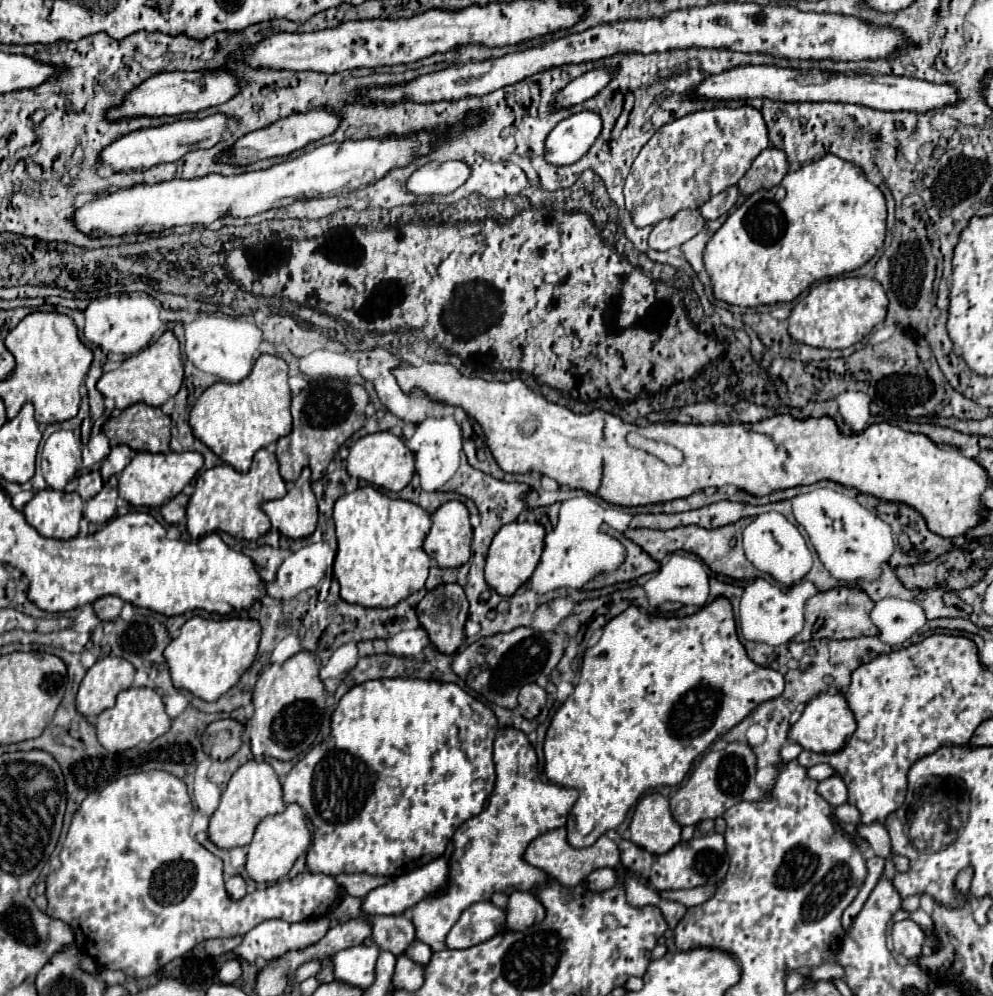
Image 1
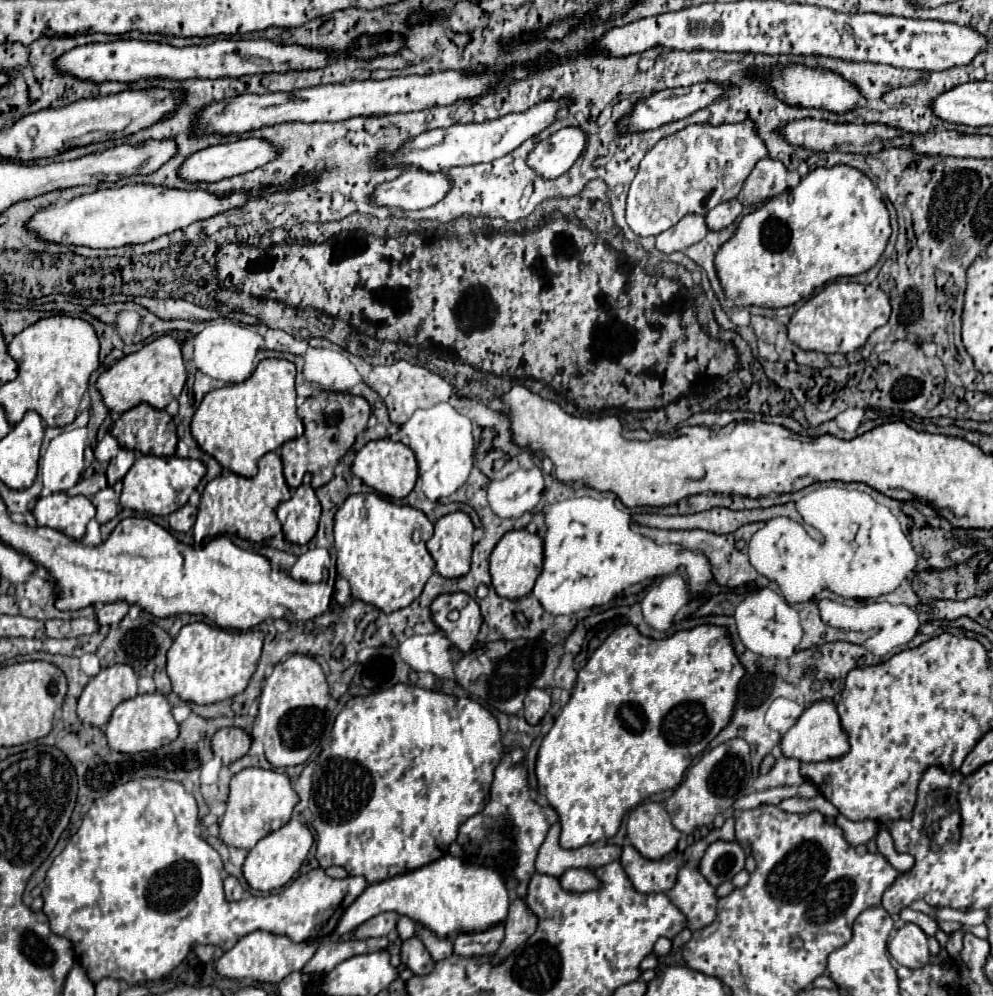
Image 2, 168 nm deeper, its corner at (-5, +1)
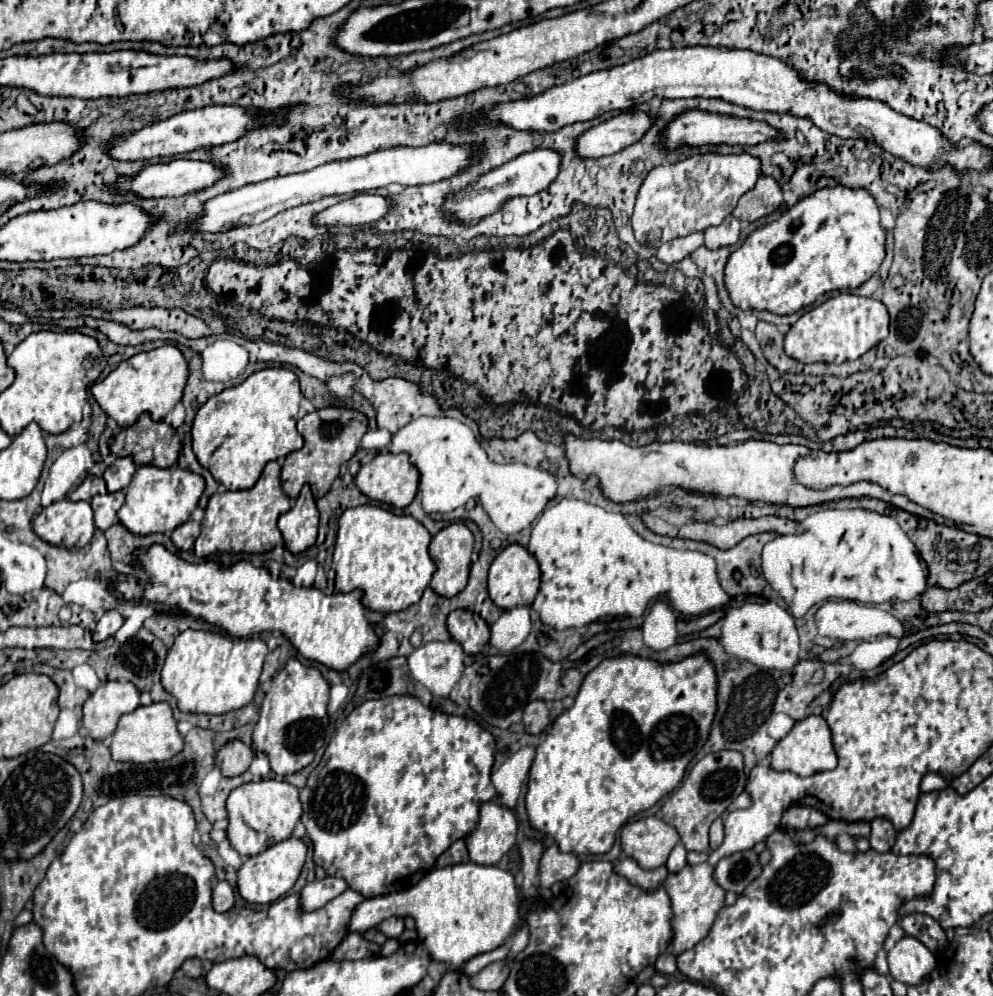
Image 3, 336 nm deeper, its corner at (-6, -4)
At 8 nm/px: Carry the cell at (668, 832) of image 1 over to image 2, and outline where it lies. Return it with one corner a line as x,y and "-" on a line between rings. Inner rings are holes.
644,802
628,816
628,840
648,860
660,860
676,850
680,830
670,822
670,816
660,802

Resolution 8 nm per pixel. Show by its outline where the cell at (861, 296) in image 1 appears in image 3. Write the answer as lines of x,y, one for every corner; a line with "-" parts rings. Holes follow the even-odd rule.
851,293
829,297
821,305
807,311
785,335
785,353
801,363
843,363
859,359
889,331
889,313
883,301

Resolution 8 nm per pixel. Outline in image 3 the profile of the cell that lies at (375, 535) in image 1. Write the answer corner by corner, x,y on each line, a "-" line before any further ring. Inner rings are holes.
377,505
345,509
339,517
335,543
335,587
337,591
363,591
361,603
379,613
403,611
417,603
429,585
435,563
429,557
429,531
409,515
395,515

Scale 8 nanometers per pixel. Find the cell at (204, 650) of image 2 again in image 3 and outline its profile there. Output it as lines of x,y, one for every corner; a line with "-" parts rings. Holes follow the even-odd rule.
187,629
175,639
173,647
169,649
167,661
161,671
161,683
165,691
177,699
177,705
183,713
221,715
233,709
241,709
243,705
253,701
265,655
267,655
267,645
261,639
233,639
221,633
213,633
213,631

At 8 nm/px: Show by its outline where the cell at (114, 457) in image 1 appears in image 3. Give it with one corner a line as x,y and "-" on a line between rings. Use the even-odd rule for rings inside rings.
117,457
115,463
109,465
105,475
103,475
109,493
125,489
129,485
135,469
137,469
137,465
135,465
135,461
131,457

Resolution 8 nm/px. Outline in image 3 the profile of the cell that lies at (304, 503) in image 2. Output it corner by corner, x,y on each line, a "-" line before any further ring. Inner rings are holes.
309,485
301,489
295,505
279,517
279,531
285,539
285,547
291,553
301,553
311,547
317,539
319,511
315,507
315,499
311,495

